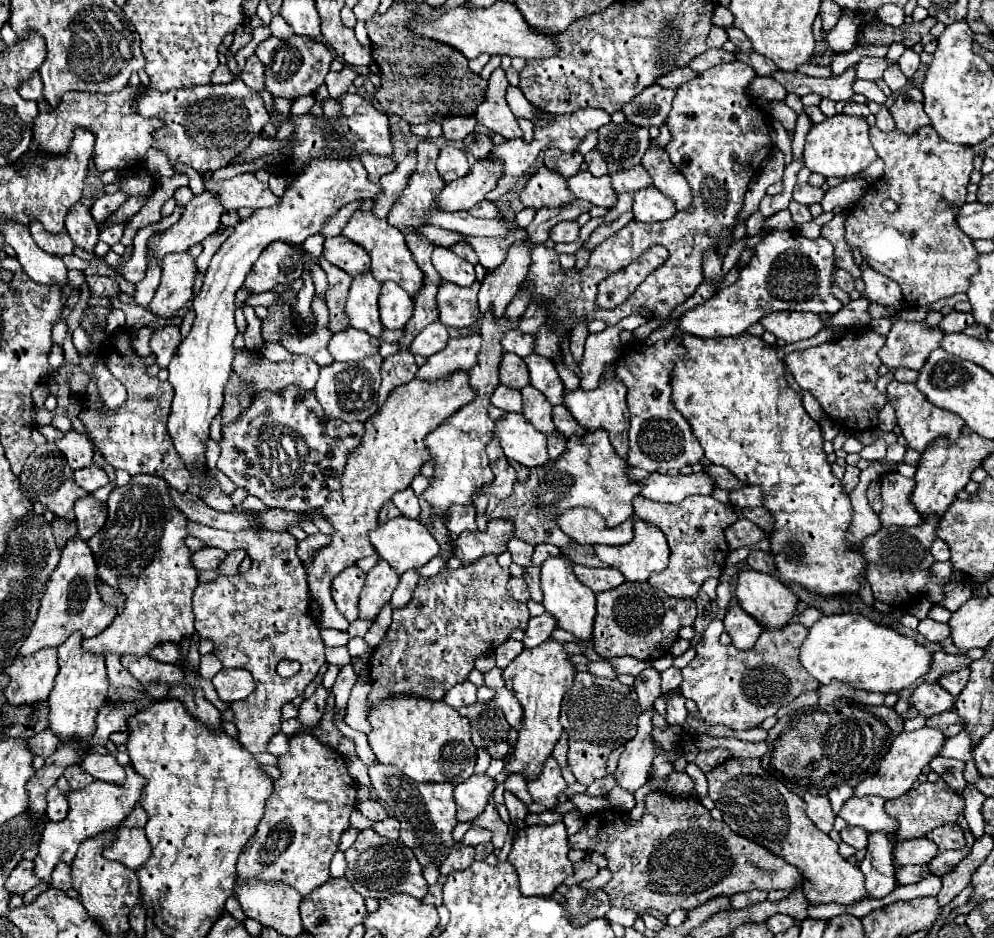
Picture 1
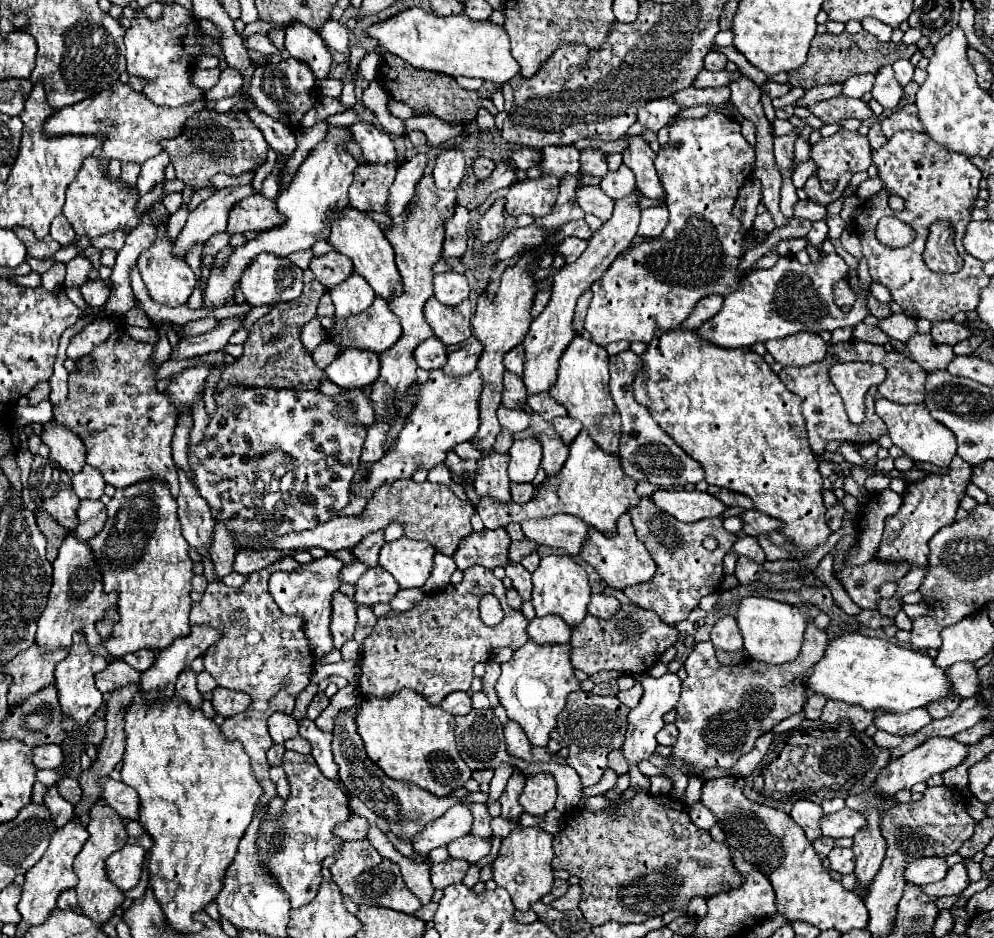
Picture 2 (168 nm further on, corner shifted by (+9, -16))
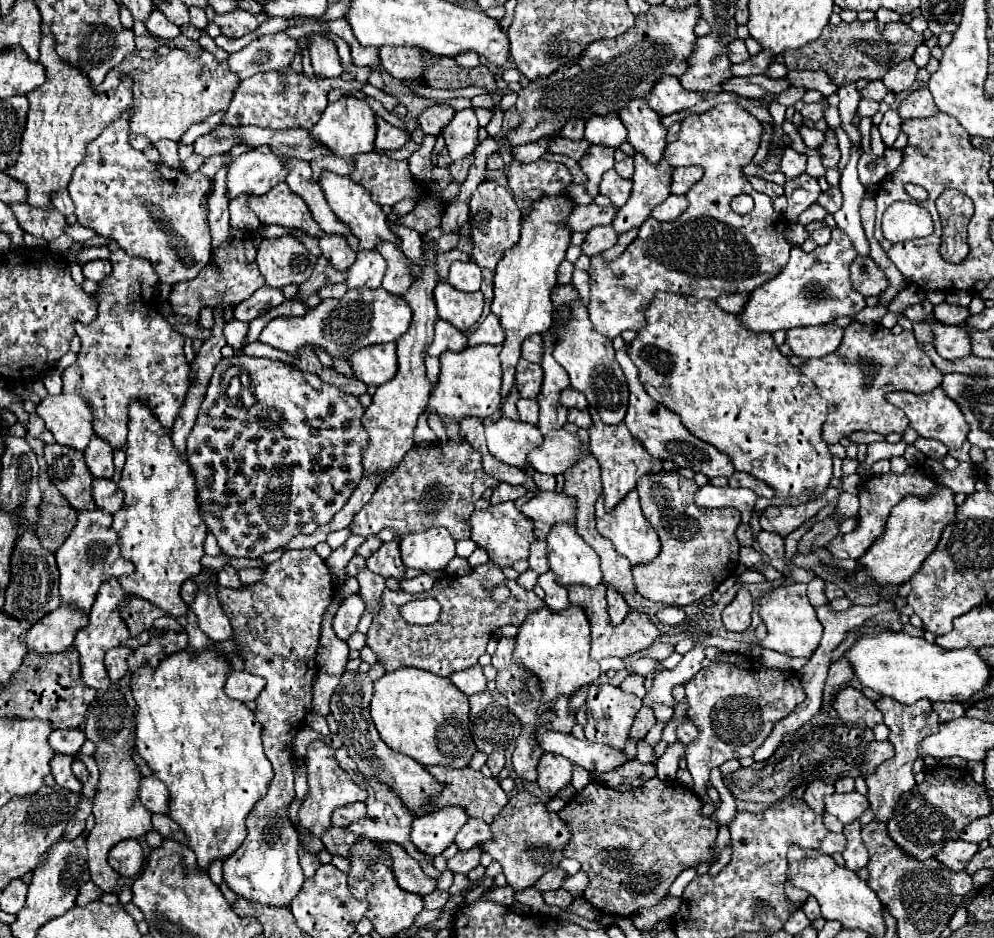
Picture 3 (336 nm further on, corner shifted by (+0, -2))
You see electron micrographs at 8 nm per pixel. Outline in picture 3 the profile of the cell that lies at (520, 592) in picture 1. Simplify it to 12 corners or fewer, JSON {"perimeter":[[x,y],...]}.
{"perimeter":[[530,568],[518,576],[518,584],[526,590],[536,586],[538,574]]}

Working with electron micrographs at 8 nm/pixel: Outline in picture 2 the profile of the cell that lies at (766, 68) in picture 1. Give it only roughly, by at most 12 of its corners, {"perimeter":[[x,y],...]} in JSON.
{"perimeter":[[767,80],[761,92],[779,98],[791,90],[791,84],[777,84]]}

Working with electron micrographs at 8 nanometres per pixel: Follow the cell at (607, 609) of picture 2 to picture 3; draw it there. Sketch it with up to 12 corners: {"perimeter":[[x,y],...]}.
{"perimeter":[[612,588],[606,592],[610,624],[618,626],[628,614],[624,596]]}

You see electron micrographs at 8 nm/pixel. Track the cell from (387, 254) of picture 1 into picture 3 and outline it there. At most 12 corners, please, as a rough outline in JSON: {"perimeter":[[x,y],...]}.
{"perimeter":[[320,176],[330,208],[362,250],[400,244],[386,214],[350,176]]}

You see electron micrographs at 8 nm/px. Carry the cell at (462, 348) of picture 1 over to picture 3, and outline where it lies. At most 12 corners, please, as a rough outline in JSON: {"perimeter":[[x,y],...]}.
{"perimeter":[[496,314],[468,336],[468,344],[502,344],[504,328]]}

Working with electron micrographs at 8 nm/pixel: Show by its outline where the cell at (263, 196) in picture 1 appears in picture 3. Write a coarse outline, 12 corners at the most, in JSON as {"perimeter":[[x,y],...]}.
{"perimeter":[[286,184],[248,204],[262,224],[325,234]]}

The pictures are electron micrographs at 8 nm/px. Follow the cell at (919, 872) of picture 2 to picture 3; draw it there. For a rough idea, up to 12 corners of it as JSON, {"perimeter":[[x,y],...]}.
{"perimeter":[[950,840],[936,858],[950,870],[964,870],[974,842]]}

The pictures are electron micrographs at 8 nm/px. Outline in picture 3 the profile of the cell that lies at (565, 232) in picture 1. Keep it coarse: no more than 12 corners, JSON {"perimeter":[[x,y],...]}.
{"perimeter":[[612,226],[588,230],[582,250],[594,256],[612,248],[618,234]]}

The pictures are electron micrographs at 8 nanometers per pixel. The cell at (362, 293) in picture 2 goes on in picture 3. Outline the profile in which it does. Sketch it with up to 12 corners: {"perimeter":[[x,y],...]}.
{"perimeter":[[376,250],[358,252],[348,268],[348,288],[378,288],[386,260]]}

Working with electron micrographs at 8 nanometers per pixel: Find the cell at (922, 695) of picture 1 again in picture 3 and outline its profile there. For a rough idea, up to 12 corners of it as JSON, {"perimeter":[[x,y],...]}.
{"perimeter":[[880,696],[896,754],[866,778],[876,820],[912,790],[918,744],[938,730],[932,702]]}

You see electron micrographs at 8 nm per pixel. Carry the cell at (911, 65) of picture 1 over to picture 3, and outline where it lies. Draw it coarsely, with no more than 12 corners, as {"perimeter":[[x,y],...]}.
{"perimeter":[[926,44],[918,46],[912,60],[918,68],[928,64],[930,48]]}

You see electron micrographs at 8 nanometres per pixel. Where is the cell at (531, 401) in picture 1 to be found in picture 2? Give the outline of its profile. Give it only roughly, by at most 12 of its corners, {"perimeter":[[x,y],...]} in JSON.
{"perimeter":[[531,412],[529,428],[543,448],[545,474],[559,472],[569,448],[551,422]]}

